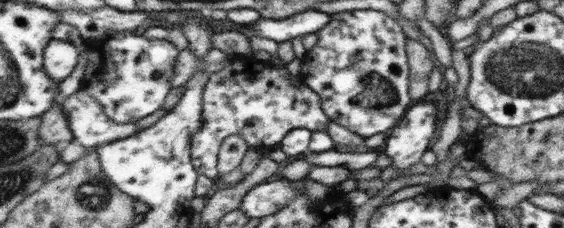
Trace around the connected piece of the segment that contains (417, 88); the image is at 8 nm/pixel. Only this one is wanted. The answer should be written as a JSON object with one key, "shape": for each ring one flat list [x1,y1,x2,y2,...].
{"shape":[[407,39,405,50,409,63,409,96,414,103,429,93,428,78,432,73,432,61,428,49,419,41]]}

